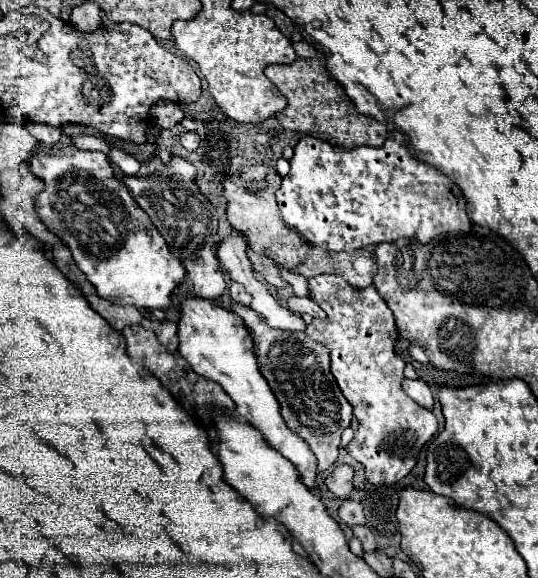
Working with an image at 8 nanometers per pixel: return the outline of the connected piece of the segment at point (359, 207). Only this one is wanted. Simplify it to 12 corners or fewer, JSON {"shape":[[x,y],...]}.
{"shape":[[391,132],[303,136],[277,190],[309,244],[469,232],[465,196]]}

